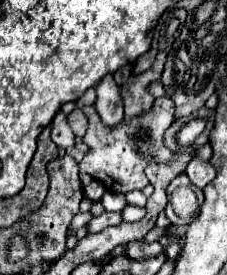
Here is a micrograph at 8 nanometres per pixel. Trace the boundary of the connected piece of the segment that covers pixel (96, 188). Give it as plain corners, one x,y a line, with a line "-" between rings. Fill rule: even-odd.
94,179
88,186
84,187
83,195
92,201
97,201
102,197
105,191
106,189
102,186
102,183

